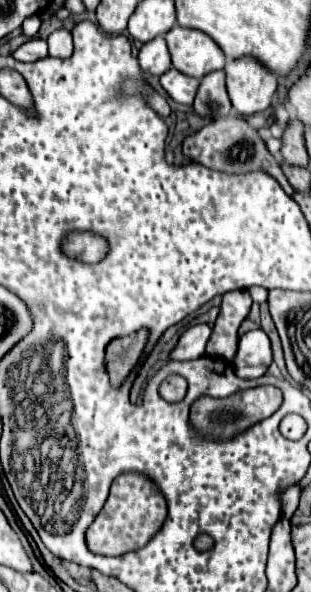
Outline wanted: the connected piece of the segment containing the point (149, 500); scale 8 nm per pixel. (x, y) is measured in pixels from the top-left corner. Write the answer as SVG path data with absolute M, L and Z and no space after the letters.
M122 474L114 480L102 512L88 528L86 544L94 554L122 556L126 552L134 552L146 546L152 540L152 536L162 528L164 520L166 520L166 500L156 488L156 484L142 474Z

